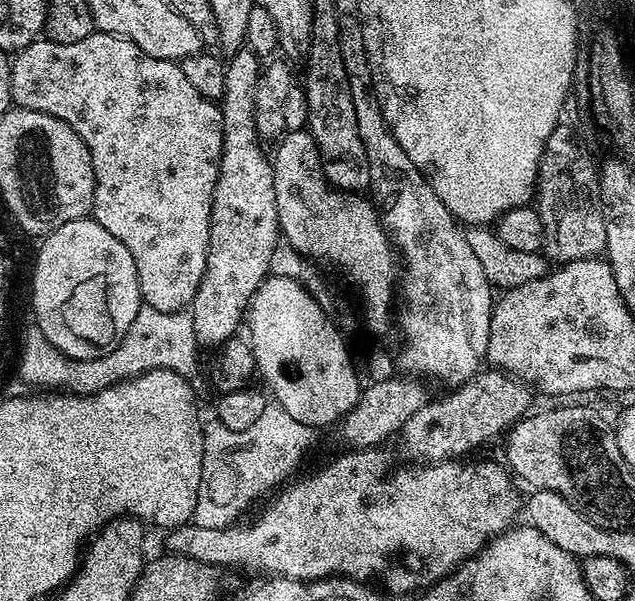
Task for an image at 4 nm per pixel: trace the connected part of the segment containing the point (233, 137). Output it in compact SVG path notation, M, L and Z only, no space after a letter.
M246 47L232 53L225 64L225 89L219 101L223 126L223 150L209 215L209 245L205 255L203 276L195 290L195 298L187 309L189 317L193 320L195 338L201 346L205 344L220 346L225 341L234 339L236 332L233 331L240 324L242 327L249 302L253 299L257 287L266 276L270 275L269 259L277 248L277 240L279 244L273 165L267 152L261 149L263 144L255 130L255 86L262 68L263 64L259 57Z

